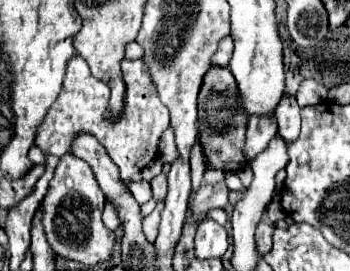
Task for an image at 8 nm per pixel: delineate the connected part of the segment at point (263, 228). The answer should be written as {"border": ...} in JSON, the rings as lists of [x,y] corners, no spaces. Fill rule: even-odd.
{"border":[[[259,223],[259,225],[257,225],[255,239],[257,239],[257,251],[259,251],[261,255],[265,255],[265,253],[271,249],[273,229],[275,229],[275,225],[271,225],[271,223]]]}

